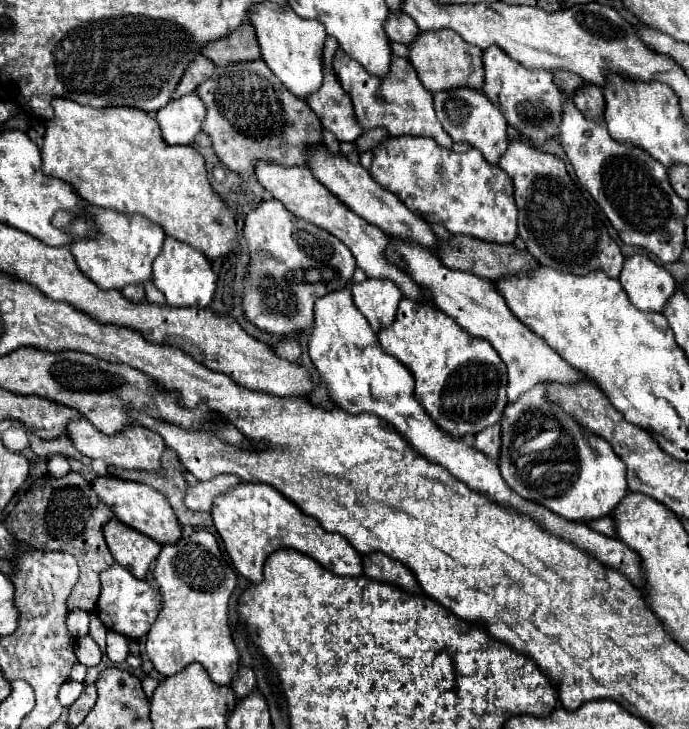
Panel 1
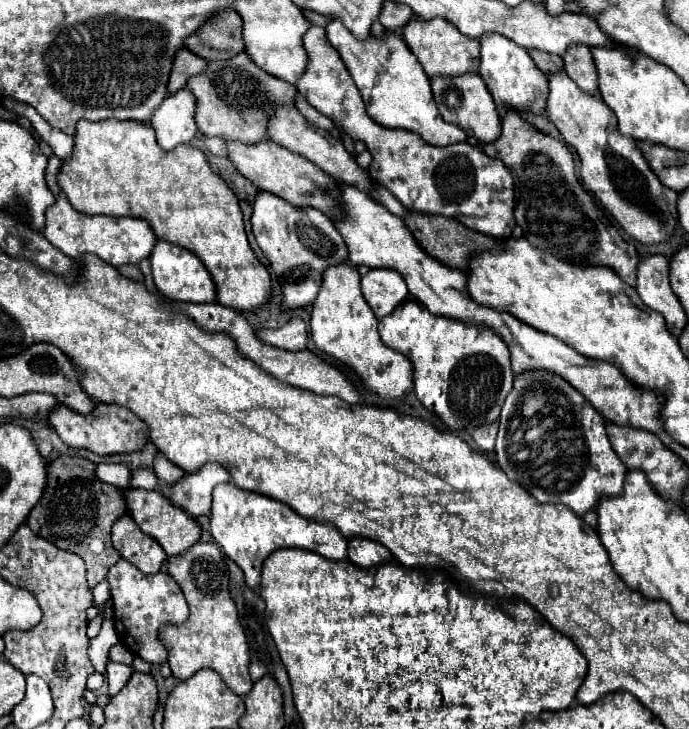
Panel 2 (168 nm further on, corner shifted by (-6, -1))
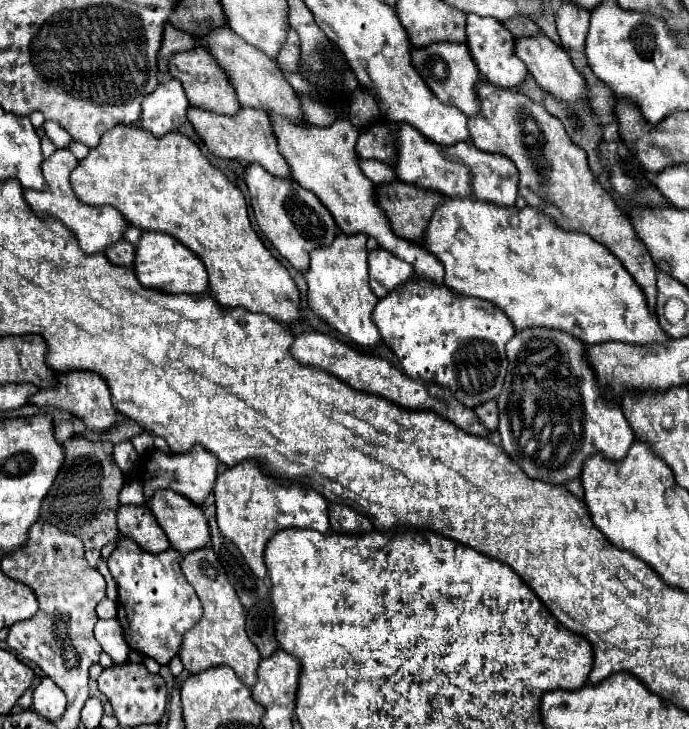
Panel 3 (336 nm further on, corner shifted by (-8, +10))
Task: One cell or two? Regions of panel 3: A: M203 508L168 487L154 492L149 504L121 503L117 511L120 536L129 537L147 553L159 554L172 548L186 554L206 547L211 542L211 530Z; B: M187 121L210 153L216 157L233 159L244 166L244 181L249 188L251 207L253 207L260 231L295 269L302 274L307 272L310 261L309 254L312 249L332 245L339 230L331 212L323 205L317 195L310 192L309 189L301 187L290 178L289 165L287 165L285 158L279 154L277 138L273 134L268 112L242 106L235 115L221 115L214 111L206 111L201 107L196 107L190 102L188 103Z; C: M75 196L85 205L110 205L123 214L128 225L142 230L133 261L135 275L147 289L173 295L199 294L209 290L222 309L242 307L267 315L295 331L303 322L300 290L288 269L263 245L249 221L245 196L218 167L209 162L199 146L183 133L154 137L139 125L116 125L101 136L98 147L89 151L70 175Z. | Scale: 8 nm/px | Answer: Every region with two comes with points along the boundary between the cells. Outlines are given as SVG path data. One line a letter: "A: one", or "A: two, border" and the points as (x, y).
A: two, border (148, 504), (148, 508), (166, 535), (170, 547)
B: two, border (244, 166), (250, 162), (256, 162), (278, 176), (289, 178)
C: two, border (142, 230), (166, 232), (184, 244), (201, 261), (208, 278), (208, 289)

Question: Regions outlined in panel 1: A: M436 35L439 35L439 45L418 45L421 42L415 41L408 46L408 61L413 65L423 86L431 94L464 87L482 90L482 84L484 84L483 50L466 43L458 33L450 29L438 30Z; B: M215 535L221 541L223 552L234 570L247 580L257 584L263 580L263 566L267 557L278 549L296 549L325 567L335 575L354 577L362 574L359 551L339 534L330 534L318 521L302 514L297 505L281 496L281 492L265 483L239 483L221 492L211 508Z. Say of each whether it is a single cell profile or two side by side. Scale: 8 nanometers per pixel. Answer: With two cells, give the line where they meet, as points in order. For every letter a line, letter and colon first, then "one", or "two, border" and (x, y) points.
A: one
B: one

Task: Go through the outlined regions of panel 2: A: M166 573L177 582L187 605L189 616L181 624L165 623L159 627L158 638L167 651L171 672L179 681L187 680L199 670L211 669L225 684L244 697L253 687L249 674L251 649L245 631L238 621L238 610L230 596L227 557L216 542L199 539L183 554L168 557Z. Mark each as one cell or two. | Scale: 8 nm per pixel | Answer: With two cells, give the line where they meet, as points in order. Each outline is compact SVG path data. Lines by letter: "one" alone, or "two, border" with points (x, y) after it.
A: one

